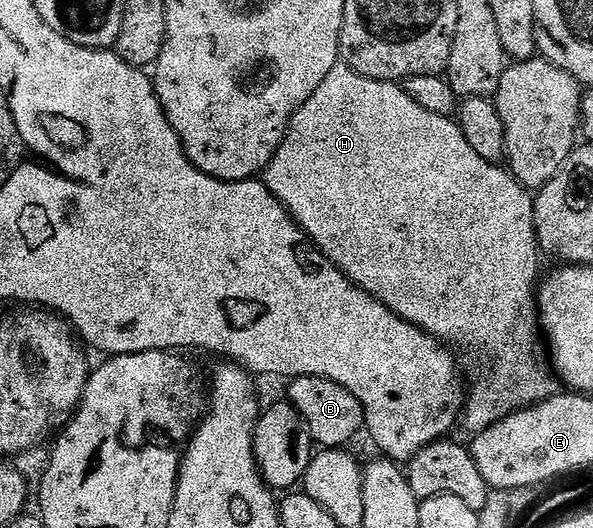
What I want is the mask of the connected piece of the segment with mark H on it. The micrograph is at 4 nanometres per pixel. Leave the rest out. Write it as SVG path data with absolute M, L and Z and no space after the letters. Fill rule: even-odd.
M338 63L332 68L330 75L322 79L322 87L318 87L318 91L314 91L314 95L310 95L310 99L306 99L304 106L292 116L274 159L262 174L262 180L268 190L283 203L288 214L302 227L302 231L323 251L326 259L337 265L359 289L381 301L406 323L436 337L449 347L455 347L461 354L464 352L470 360L476 361L476 365L466 369L470 392L467 394L462 414L462 425L465 425L472 435L486 431L510 414L520 409L529 409L531 405L542 403L557 396L558 393L558 388L556 389L558 378L552 367L549 350L542 340L538 312L542 250L540 242L536 240L534 197L512 176L511 172L500 168L499 164L482 159L482 155L478 155L478 151L474 151L474 147L466 143L466 135L462 135L459 124L453 118L434 115L434 111L426 111L426 107L414 103L408 92L395 81L370 79L354 71L349 65Z

